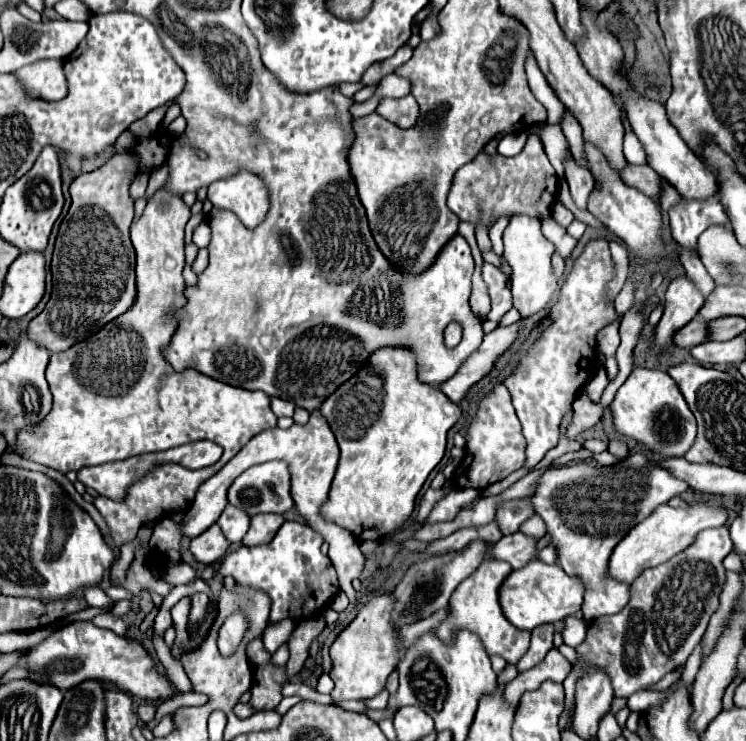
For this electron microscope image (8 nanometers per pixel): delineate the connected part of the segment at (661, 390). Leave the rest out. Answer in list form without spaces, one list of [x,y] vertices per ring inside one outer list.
[[[636,367],[626,383],[618,389],[614,401],[610,403],[610,411],[614,429],[620,437],[630,437],[660,457],[682,457],[696,439],[696,419],[688,409],[678,385],[664,371]]]

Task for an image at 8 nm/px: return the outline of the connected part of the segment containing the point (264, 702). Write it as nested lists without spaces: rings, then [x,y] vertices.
[[[254,639],[248,645],[248,659],[254,667],[250,705],[254,707],[254,711],[276,709],[282,701],[282,685],[288,681],[286,667],[272,665],[272,655],[262,645],[262,639]]]

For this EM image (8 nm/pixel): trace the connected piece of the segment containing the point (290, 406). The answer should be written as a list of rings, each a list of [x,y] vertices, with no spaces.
[[[272,399],[272,411],[278,415],[278,417],[292,417],[294,413],[294,403],[292,401],[282,401],[282,399]]]

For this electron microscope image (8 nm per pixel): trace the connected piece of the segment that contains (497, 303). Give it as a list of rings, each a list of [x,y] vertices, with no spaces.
[[[486,263],[482,265],[482,279],[488,285],[488,293],[492,299],[490,305],[490,313],[488,319],[498,323],[502,319],[502,315],[512,307],[512,293],[510,293],[510,283],[504,281],[504,275],[498,271],[496,265]]]

